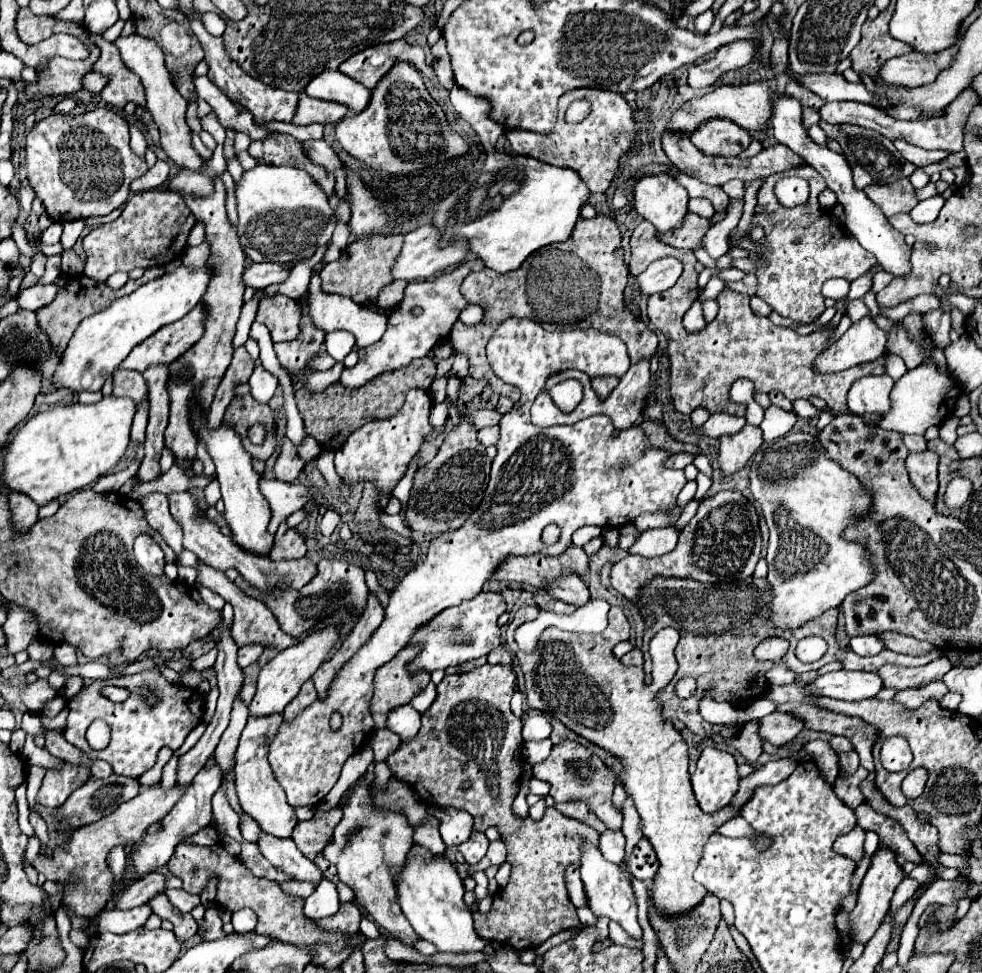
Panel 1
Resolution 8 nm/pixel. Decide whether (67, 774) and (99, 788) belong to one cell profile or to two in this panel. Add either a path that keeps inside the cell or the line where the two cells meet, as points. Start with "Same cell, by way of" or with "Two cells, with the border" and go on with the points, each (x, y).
Two cells, with the border (59, 808), (66, 802), (66, 799), (68, 799), (68, 797), (70, 797), (70, 795), (78, 787), (81, 787), (92, 776)

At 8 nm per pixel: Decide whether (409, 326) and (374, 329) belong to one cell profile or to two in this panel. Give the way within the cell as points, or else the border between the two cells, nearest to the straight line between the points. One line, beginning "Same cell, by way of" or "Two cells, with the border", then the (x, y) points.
Two cells, with the border (365, 348), (378, 343), (385, 335), (388, 315)

